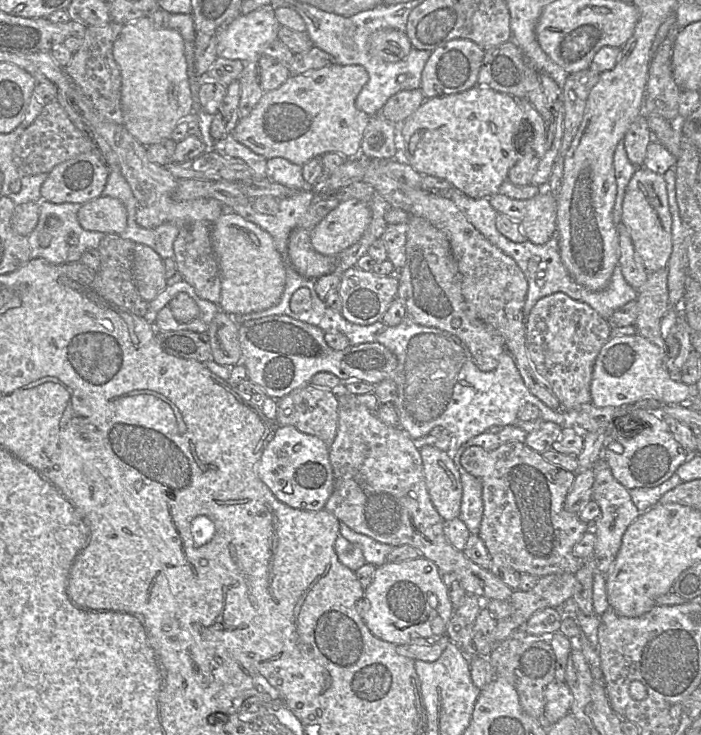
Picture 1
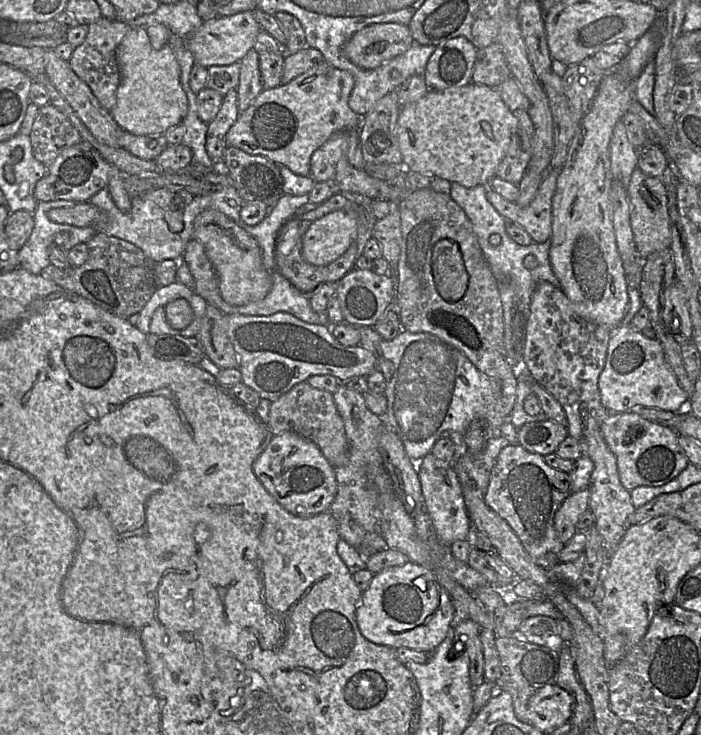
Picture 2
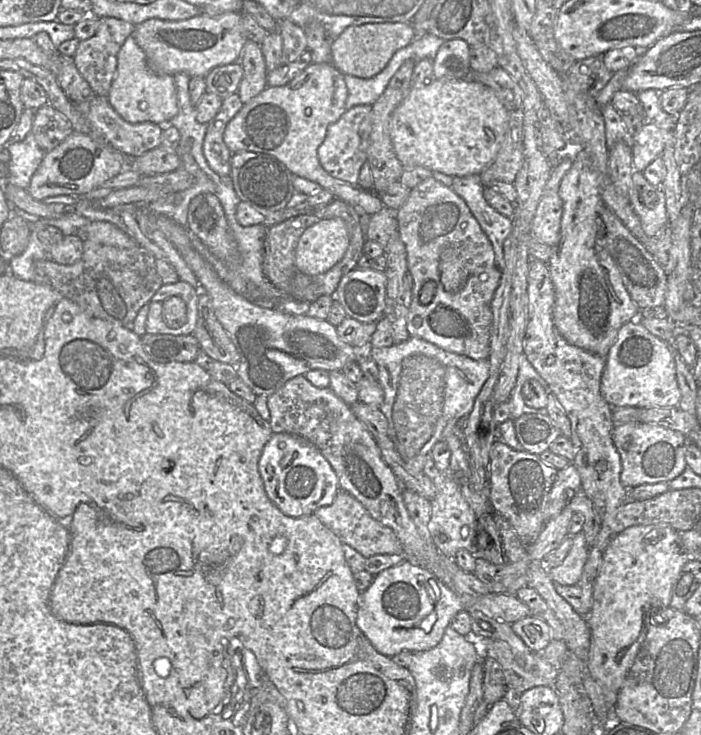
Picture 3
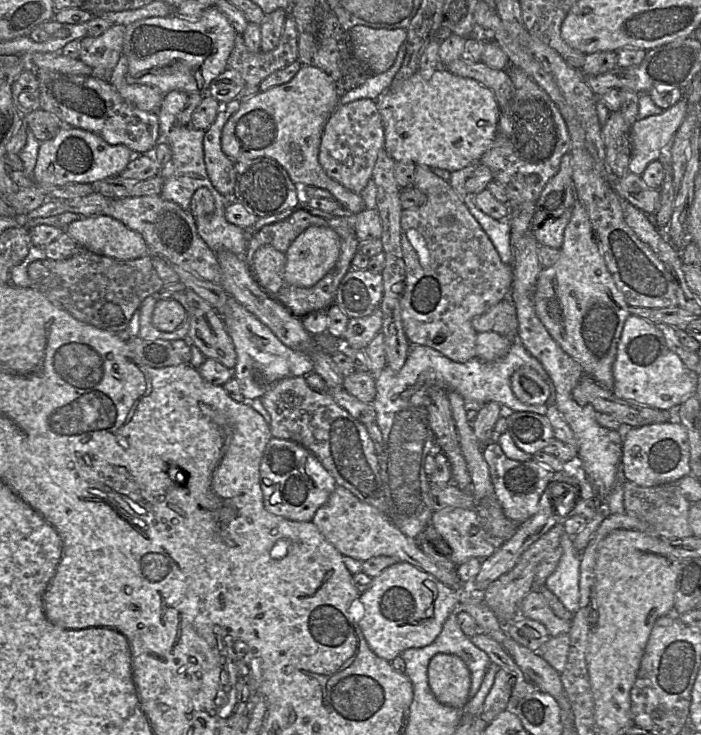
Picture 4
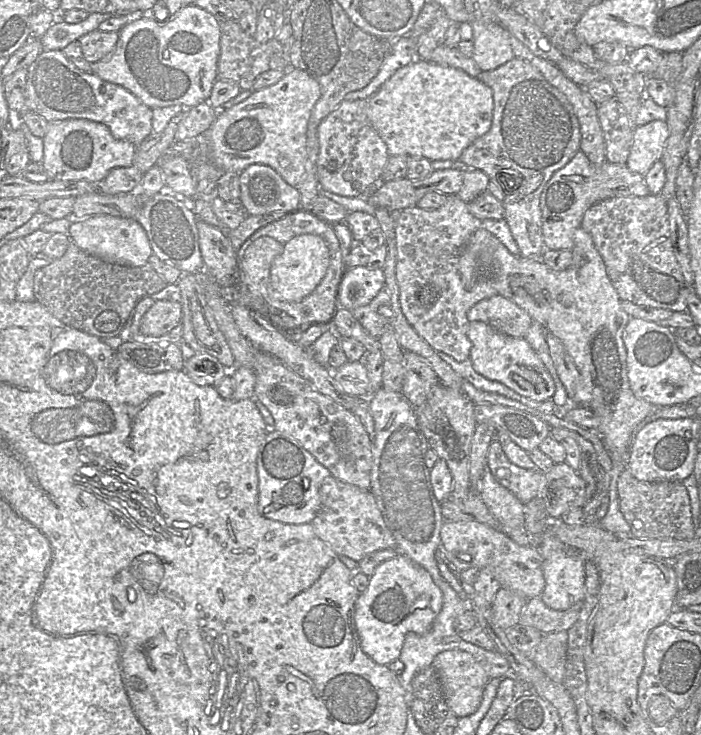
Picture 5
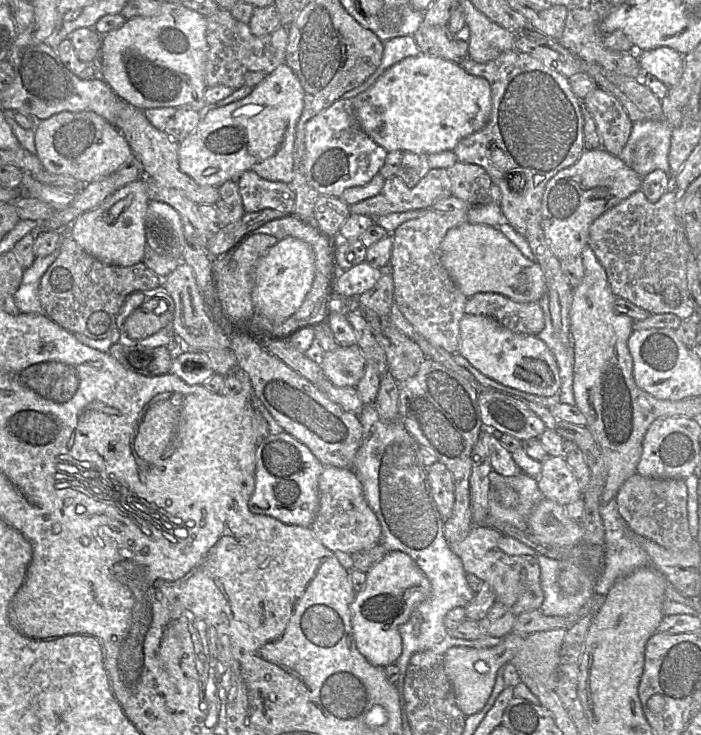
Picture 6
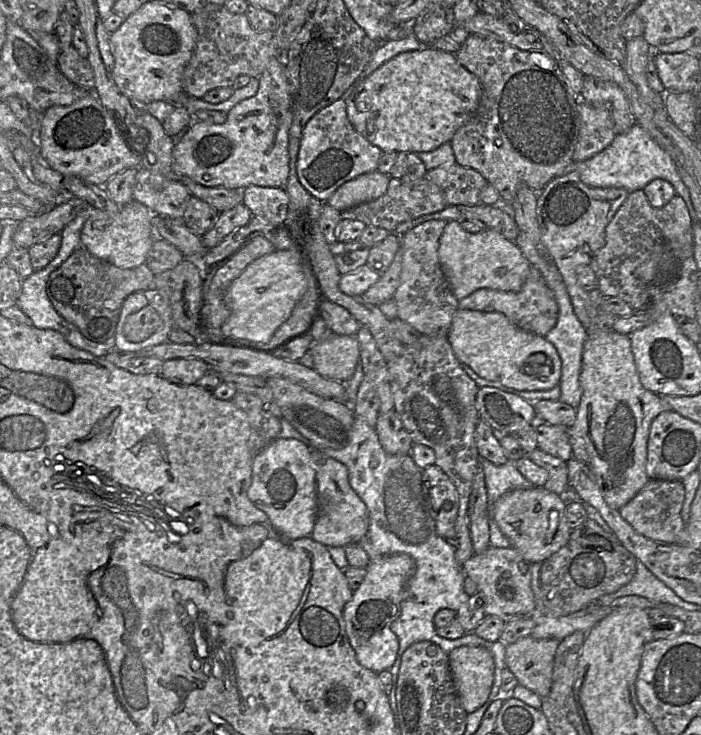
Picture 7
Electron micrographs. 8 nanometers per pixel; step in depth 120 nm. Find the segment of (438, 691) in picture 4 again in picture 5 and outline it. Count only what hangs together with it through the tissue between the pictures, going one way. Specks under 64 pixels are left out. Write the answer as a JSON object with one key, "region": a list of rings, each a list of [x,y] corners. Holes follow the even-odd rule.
{"region":[[[453,649],[437,654],[431,664],[438,672],[447,706],[458,718],[474,714],[490,680],[470,653]]]}

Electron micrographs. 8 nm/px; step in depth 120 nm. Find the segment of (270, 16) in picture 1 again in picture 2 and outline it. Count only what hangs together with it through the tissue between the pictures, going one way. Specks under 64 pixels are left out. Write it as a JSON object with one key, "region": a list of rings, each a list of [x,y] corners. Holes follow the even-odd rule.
{"region":[[[244,11],[230,16],[219,16],[202,22],[201,26],[188,38],[186,44],[195,63],[205,68],[214,65],[230,65],[241,59],[254,48],[256,38],[262,30],[254,11]]]}

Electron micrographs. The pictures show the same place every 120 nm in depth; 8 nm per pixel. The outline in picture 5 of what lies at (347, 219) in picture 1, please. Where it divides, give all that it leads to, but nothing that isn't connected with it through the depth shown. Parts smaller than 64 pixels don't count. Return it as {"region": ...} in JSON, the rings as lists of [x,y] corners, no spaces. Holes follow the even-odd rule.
{"region":[[[301,234],[284,244],[283,252],[278,255],[270,269],[268,294],[272,299],[300,302],[311,294],[326,274],[330,262],[329,249],[318,235]]]}

